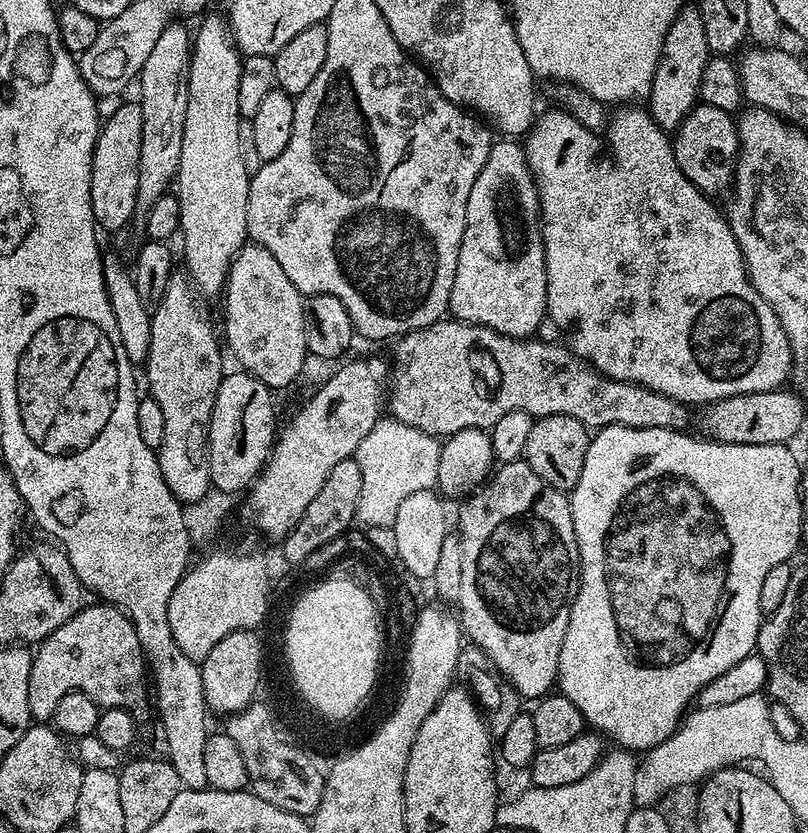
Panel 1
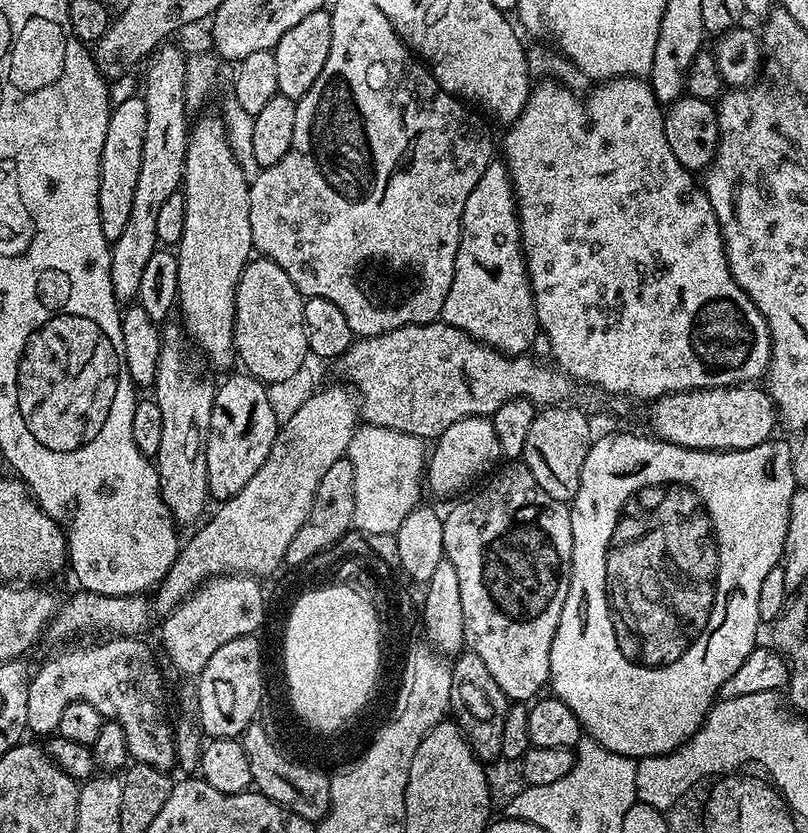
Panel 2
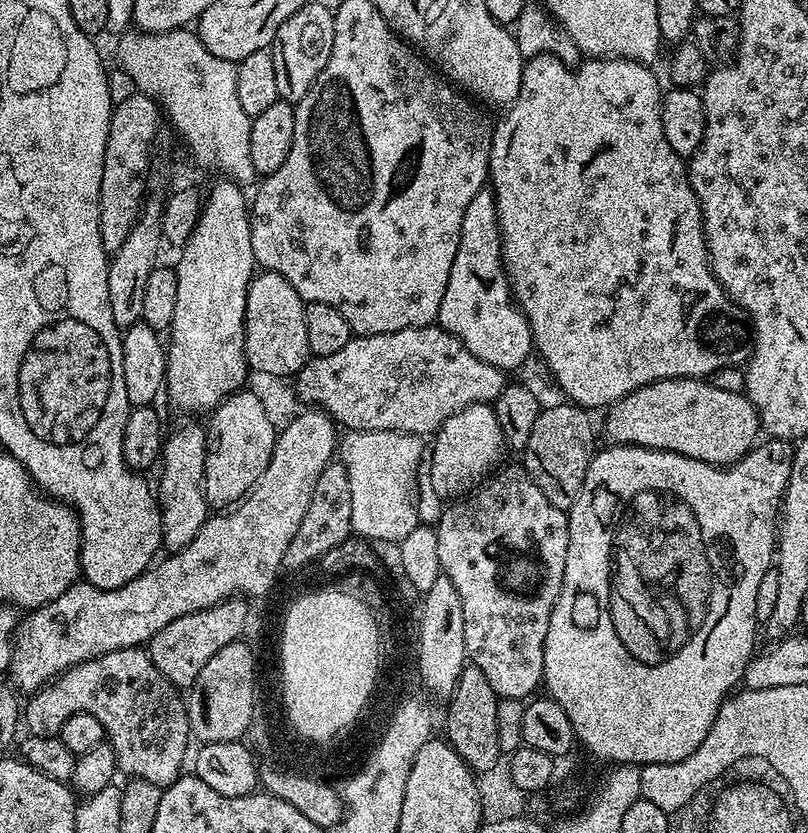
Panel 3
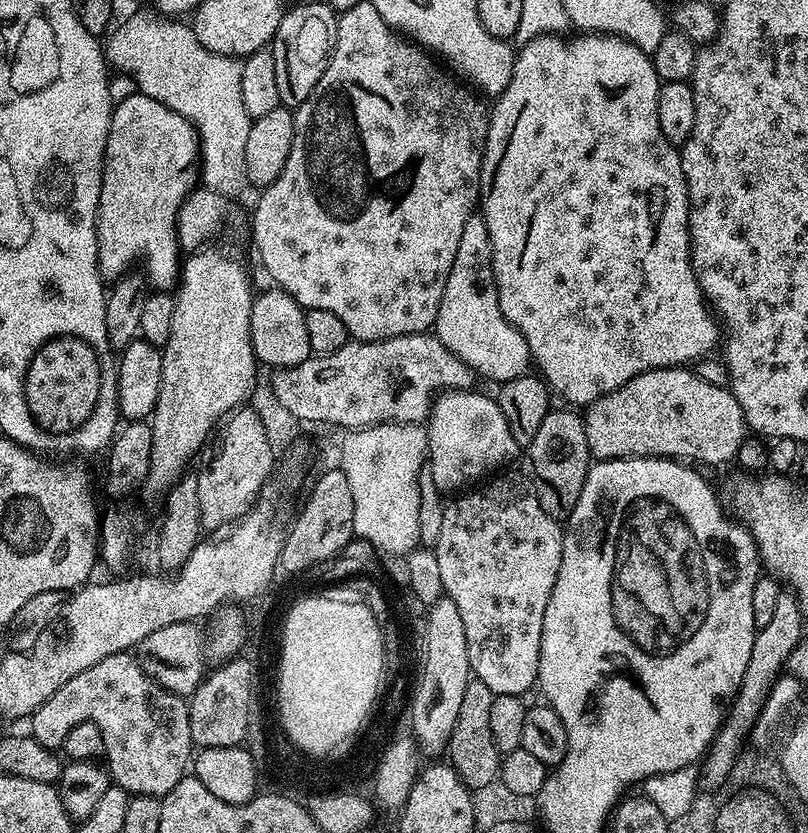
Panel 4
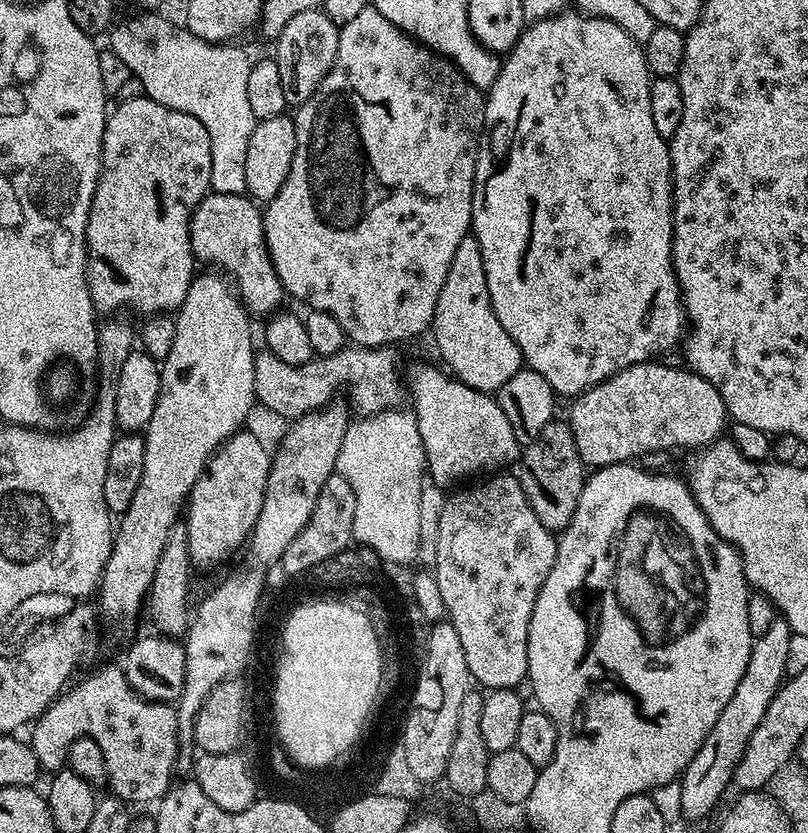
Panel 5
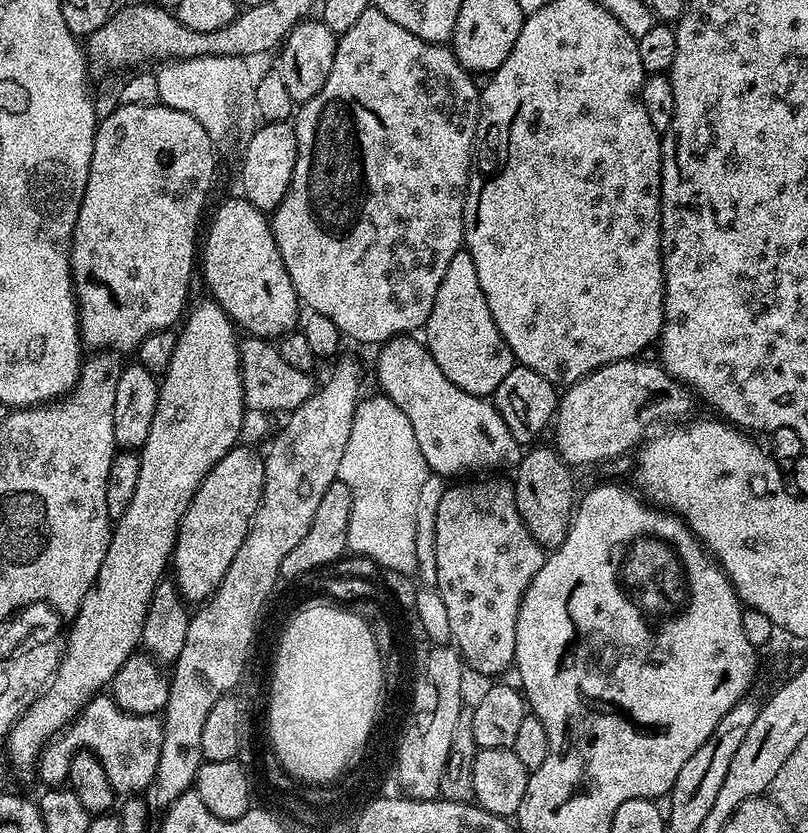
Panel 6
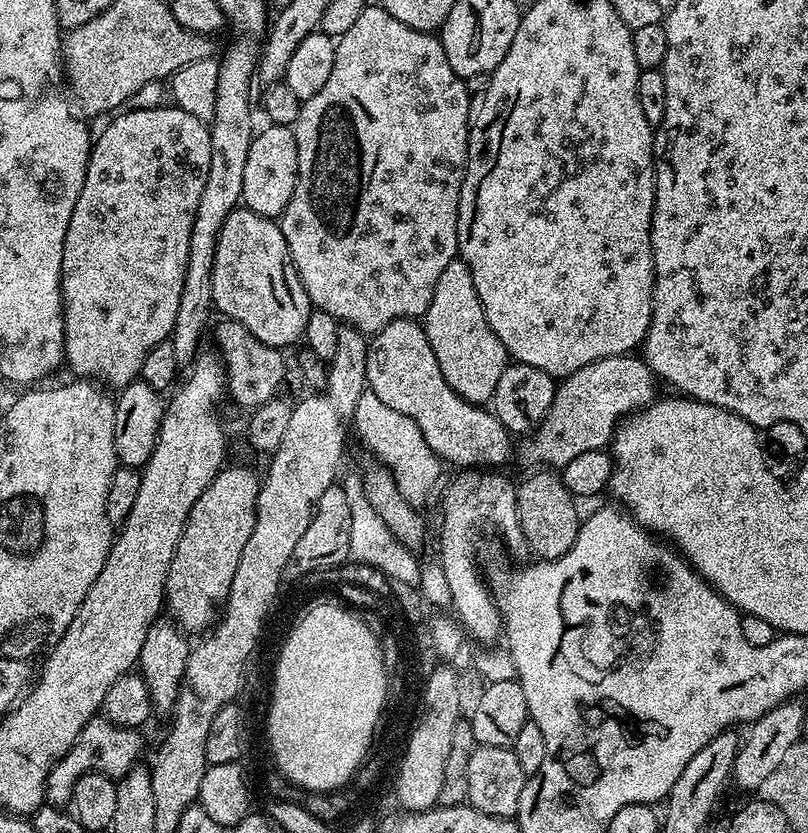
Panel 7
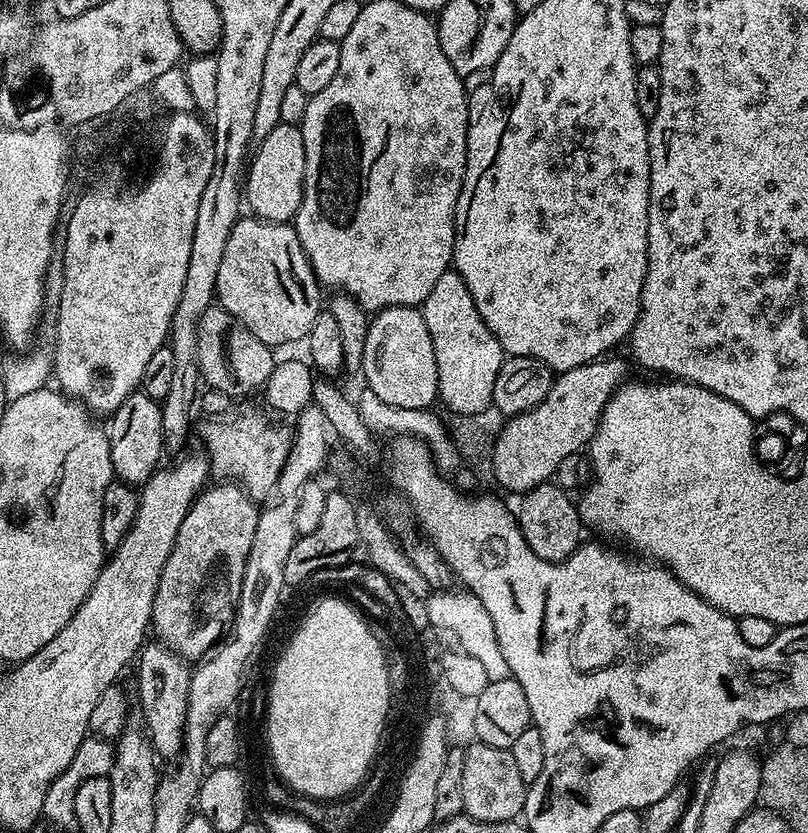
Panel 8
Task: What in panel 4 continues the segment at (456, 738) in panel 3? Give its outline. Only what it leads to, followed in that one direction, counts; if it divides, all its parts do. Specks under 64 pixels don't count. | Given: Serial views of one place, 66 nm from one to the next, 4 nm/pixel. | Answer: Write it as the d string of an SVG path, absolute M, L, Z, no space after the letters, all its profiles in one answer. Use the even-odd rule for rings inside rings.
M472 678L466 686L466 694L462 694L462 706L458 706L458 718L454 722L454 730L448 739L446 749L447 763L460 775L460 780L469 790L475 790L487 783L494 783L500 775L502 753L494 742L494 734L490 734L490 702L493 695L486 682Z

